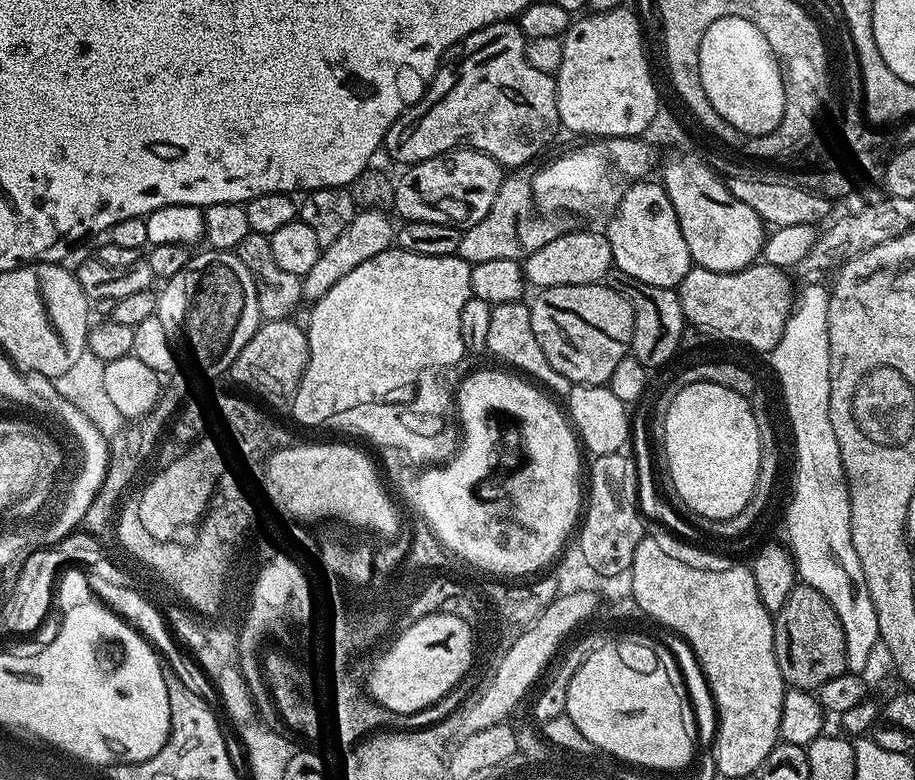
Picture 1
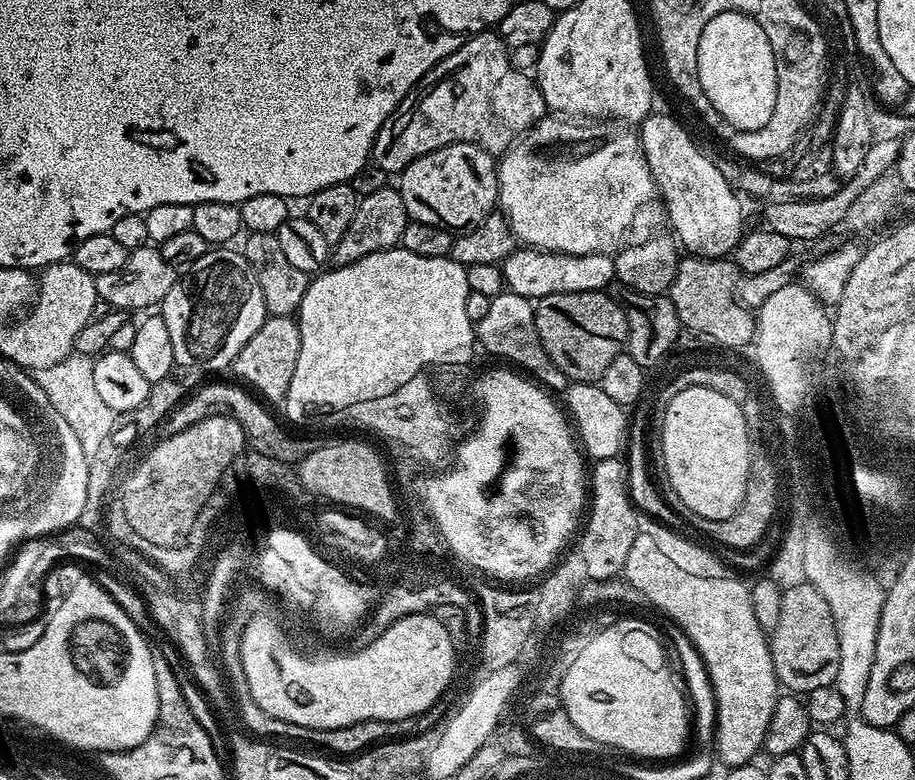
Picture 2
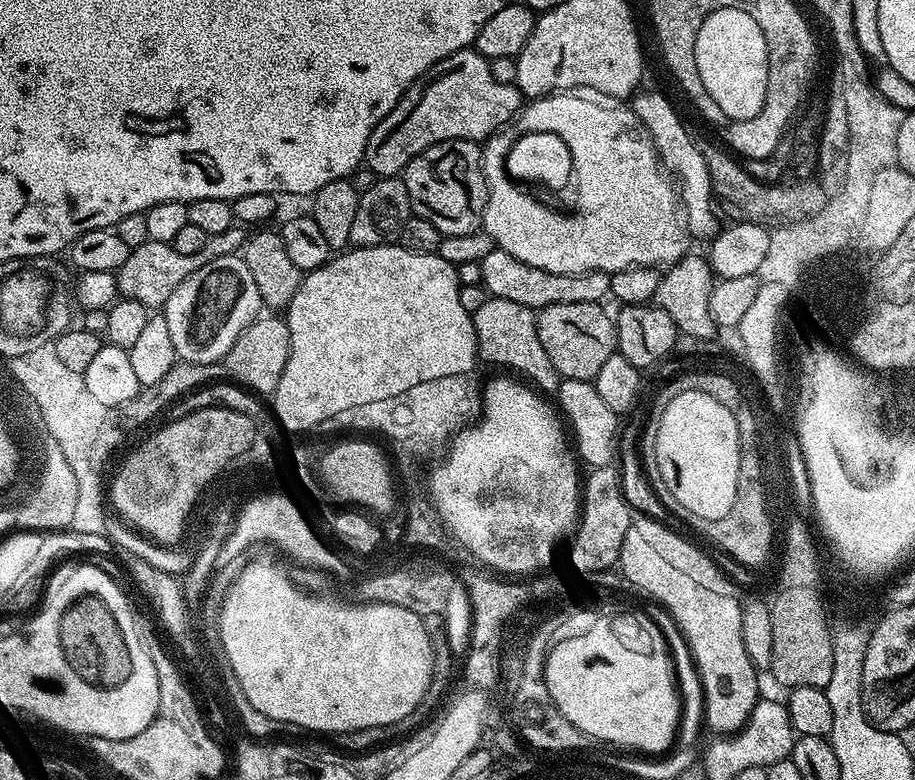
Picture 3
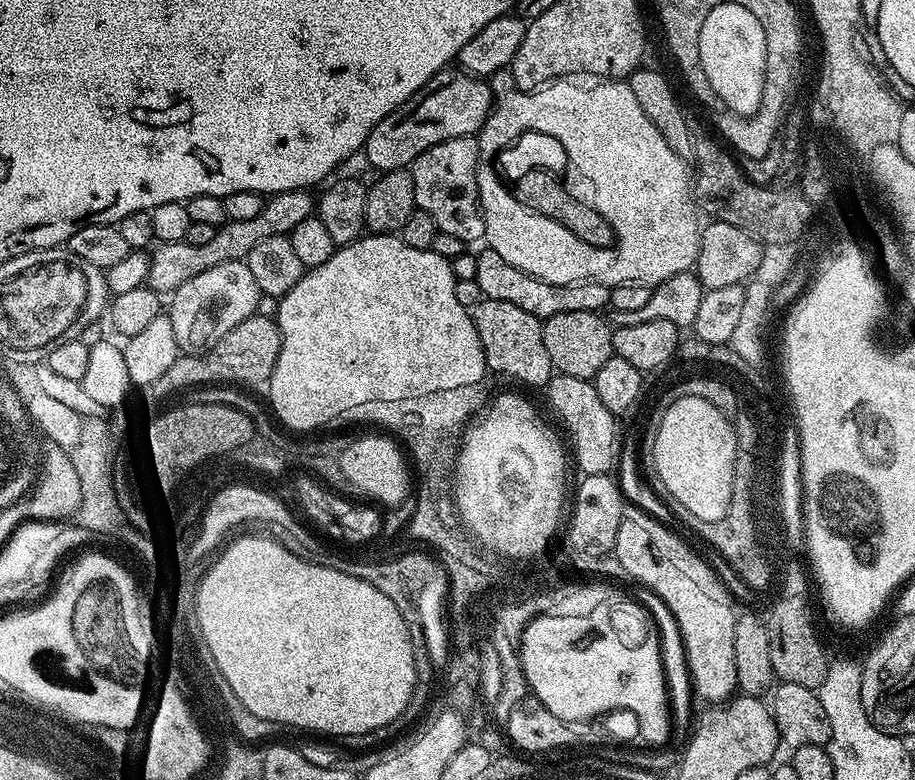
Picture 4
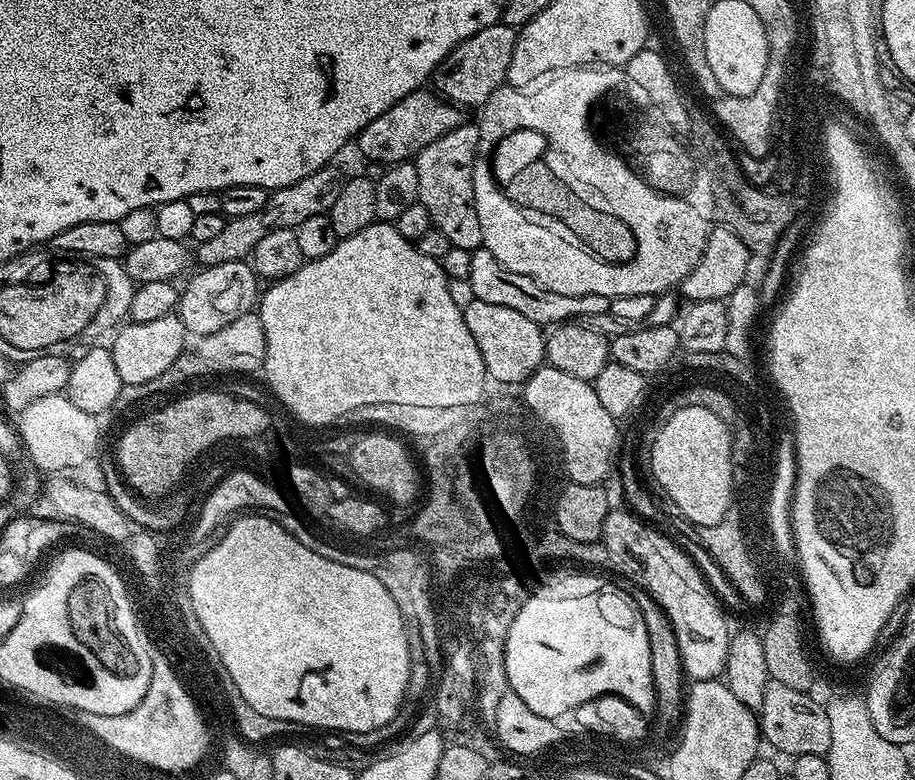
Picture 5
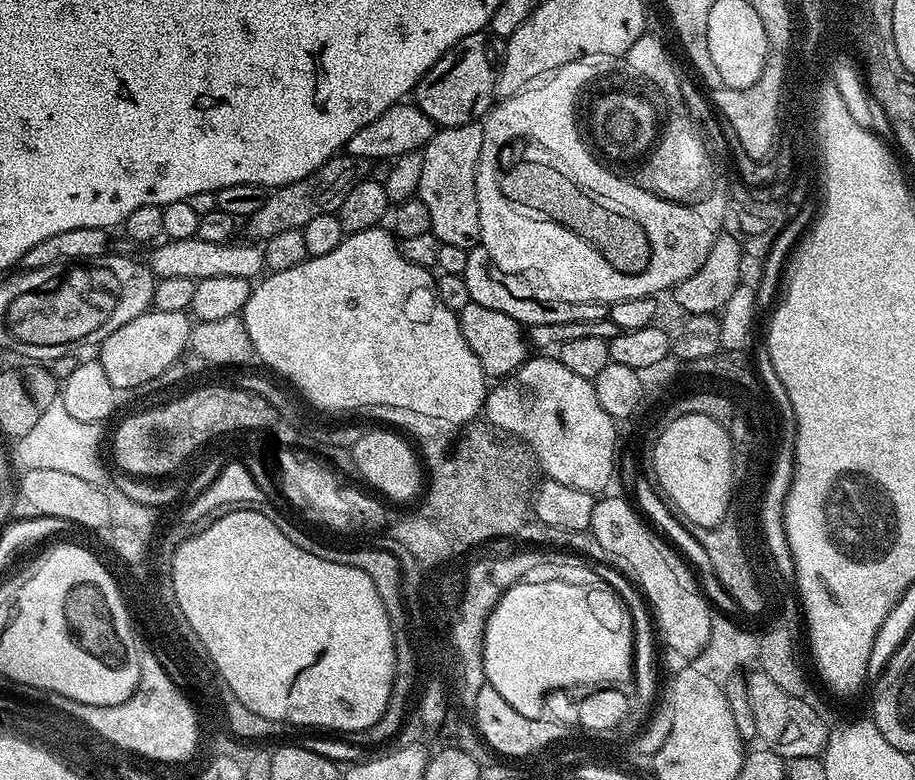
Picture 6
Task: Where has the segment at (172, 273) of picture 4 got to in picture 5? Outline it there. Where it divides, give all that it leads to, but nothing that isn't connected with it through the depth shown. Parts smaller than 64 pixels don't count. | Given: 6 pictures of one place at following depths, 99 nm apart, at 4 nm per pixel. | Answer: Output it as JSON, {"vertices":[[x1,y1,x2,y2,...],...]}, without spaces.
{"vertices":[[329,166,302,178,302,182,294,182,285,188,275,189,269,195,266,204,262,206,262,210,242,217,225,219,222,234,218,234,210,242,195,245,195,263,197,260,197,265,209,268,218,266,222,262,247,261,251,257,254,246,258,246,258,242,262,242,262,238,266,238,266,234,270,234,272,230,296,229,302,222,306,222,306,218,323,216,329,212,338,199,338,194,342,194,345,179,345,173,340,173,336,166]]}

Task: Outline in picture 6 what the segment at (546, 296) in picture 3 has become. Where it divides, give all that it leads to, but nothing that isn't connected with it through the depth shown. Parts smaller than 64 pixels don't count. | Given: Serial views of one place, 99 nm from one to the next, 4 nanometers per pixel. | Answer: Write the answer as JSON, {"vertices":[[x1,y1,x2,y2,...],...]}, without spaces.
{"vertices":[[482,246,469,251,463,278,466,282,466,290,470,290,472,303,478,306,490,306,490,310,498,310,501,314,510,314,510,318,525,326,533,324,551,326,553,322,594,322,608,319,609,305,606,304,568,302,555,298,540,301,538,297,533,297,531,290,528,289,529,281,523,275,515,276,499,268]]}

